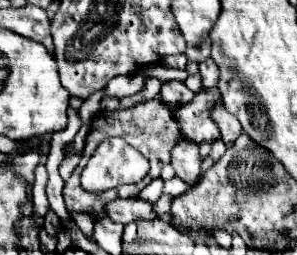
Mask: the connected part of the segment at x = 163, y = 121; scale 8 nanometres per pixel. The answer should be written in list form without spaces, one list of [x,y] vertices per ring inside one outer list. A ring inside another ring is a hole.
[[[152,99],[152,101],[144,101],[138,103],[130,109],[124,111],[114,111],[114,113],[100,113],[100,115],[115,115],[114,119],[118,120],[118,127],[121,127],[122,134],[132,147],[146,147],[146,159],[150,161],[150,179],[160,177],[160,169],[170,163],[170,151],[174,147],[174,143],[178,143],[182,137],[178,135],[178,127],[174,127],[174,119],[170,119],[170,111],[162,111],[162,101]]]

